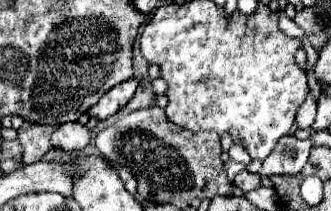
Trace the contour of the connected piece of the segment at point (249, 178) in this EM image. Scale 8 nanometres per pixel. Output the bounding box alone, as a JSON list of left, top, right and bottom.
[233,171,261,193]

